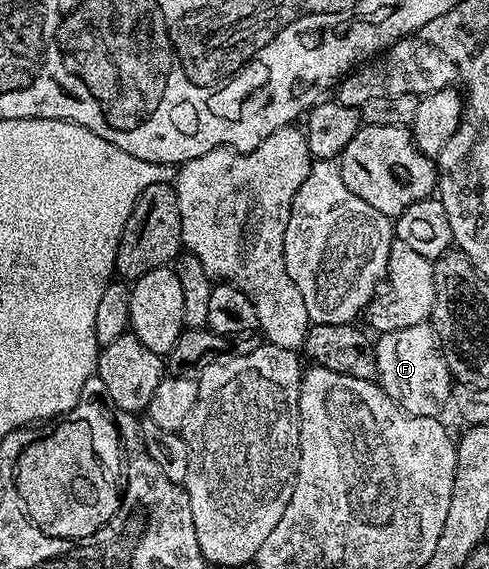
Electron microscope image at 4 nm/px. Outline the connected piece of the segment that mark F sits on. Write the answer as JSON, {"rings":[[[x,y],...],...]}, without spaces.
{"rings":[[[429,322],[420,325],[408,325],[408,329],[383,331],[374,343],[376,353],[376,382],[399,406],[412,415],[422,417],[437,417],[449,406],[453,396],[454,378],[447,367],[446,359]]]}

